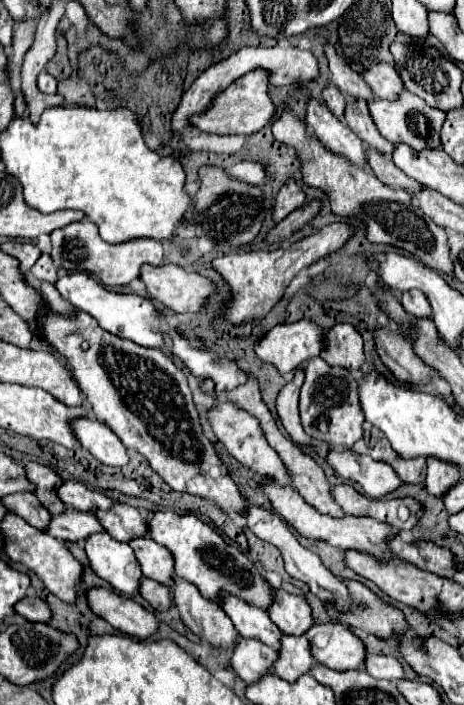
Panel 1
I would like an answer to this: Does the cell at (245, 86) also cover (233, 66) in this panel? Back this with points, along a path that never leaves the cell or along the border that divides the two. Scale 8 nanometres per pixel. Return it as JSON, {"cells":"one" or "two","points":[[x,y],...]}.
{"cells":"two","points":[[198,114],[208,111],[216,100],[217,94],[225,91],[236,79],[254,69],[262,68],[265,69],[265,72],[269,72],[271,86]]}

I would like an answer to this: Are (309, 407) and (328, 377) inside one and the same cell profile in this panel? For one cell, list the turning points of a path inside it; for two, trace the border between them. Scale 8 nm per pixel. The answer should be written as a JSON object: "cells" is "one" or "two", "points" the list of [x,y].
{"cells":"one","points":[[320,394]]}

